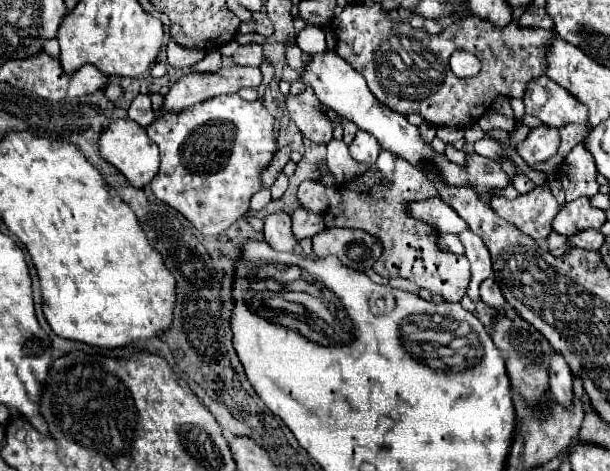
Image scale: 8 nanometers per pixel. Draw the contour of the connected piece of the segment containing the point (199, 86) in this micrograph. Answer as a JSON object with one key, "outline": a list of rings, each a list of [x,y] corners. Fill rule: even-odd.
{"outline":[[[228,67],[214,73],[188,73],[172,85],[164,97],[162,111],[156,111],[154,117],[166,113],[180,113],[196,103],[208,101],[218,95],[236,93],[240,87],[258,87],[260,85],[258,67]]]}

